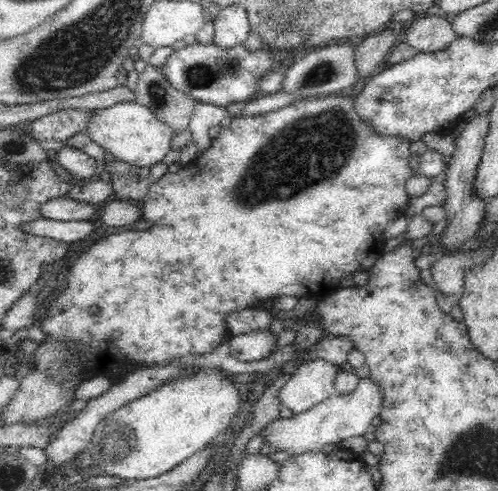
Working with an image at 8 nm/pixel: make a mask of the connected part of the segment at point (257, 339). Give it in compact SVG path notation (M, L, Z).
M254 331L232 336L228 350L238 362L254 362L266 358L276 348L276 339L271 331Z

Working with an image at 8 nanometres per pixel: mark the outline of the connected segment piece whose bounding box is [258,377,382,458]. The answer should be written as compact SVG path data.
M369 377L359 380L358 386L352 394L336 394L300 414L270 420L264 428L260 428L258 435L263 437L264 445L268 448L273 448L275 452L287 452L289 458L306 453L317 453L322 451L326 445L340 444L352 436L362 436L372 424L372 418L379 414L381 407L382 393L378 391L378 385Z

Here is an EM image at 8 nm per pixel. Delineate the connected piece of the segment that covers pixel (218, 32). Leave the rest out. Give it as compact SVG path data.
M233 4L221 9L212 22L214 23L212 44L224 50L232 50L243 45L251 33L248 15L242 5Z

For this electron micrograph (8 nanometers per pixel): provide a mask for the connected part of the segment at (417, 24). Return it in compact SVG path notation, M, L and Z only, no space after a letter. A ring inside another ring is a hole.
M421 16L408 25L406 44L417 53L432 54L450 48L456 40L451 22L437 16Z

